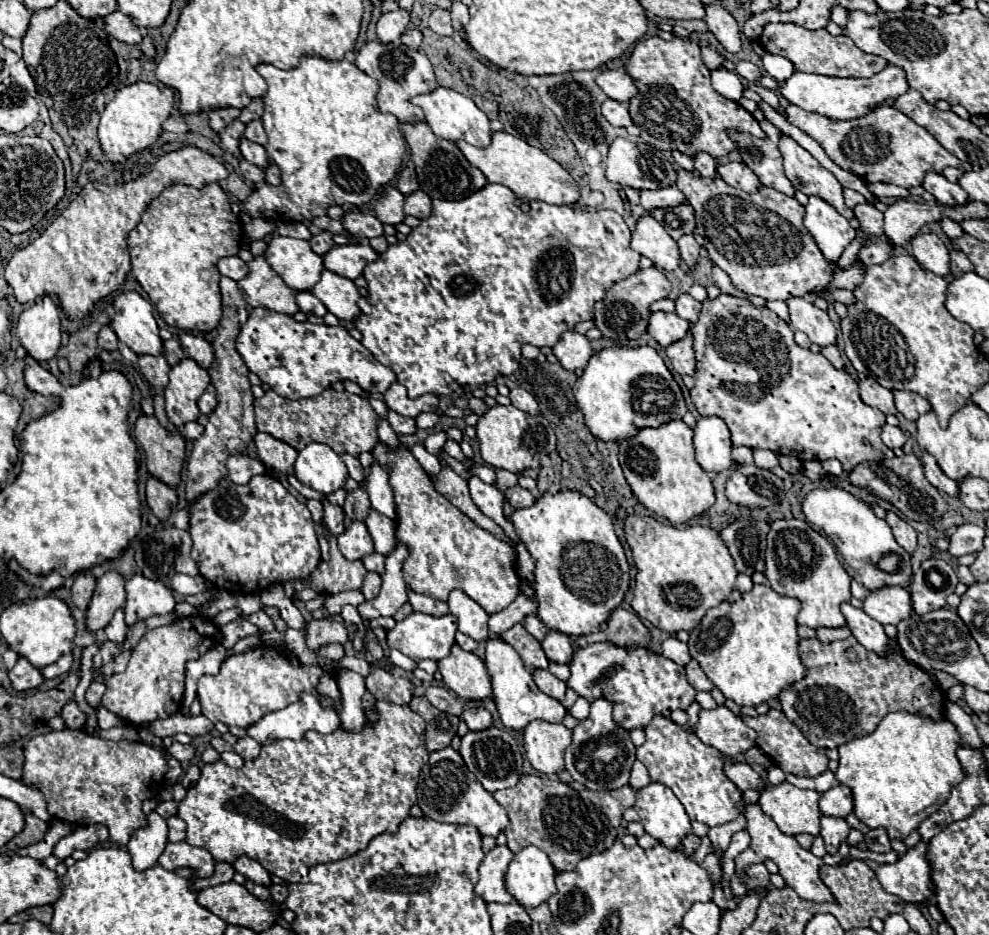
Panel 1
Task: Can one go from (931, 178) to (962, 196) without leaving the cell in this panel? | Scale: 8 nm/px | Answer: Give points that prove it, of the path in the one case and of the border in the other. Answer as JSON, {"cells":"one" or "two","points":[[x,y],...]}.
{"cells":"one","points":[[960,194]]}

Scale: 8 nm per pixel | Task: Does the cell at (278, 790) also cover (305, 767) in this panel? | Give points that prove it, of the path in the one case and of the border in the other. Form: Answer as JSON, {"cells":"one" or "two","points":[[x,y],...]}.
{"cells":"one","points":[[284,787]]}

